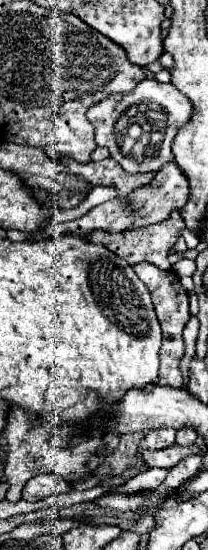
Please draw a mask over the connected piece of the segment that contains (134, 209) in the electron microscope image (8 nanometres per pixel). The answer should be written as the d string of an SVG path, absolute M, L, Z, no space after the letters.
M176 160L172 162L166 162L162 166L162 170L158 170L154 182L150 186L144 186L136 192L132 192L128 196L126 202L120 202L120 200L110 200L110 202L104 202L96 208L92 208L86 216L78 218L78 220L72 220L72 222L48 222L48 226L36 230L30 234L28 240L42 240L42 238L56 238L56 236L62 236L62 234L78 234L78 236L90 236L92 230L108 230L108 232L122 232L122 230L130 230L130 228L136 228L136 226L148 226L148 224L156 224L156 222L162 222L168 218L168 214L174 210L174 208L182 208L188 200L188 178L184 178L184 172L180 170L180 166L176 166Z

